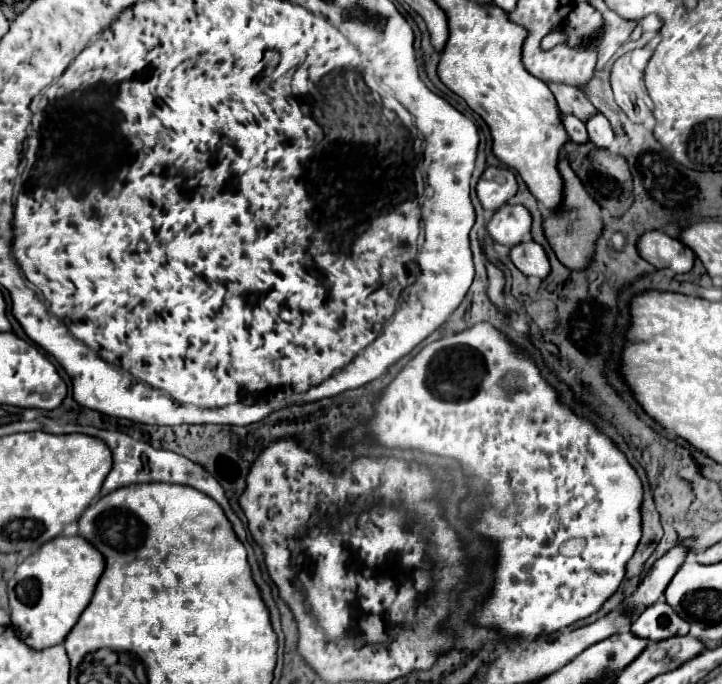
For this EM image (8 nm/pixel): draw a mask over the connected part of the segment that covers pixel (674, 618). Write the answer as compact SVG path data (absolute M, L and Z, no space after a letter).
M656 602L650 608L646 608L634 622L632 632L640 638L658 642L666 640L670 636L684 636L690 632L690 624L682 620L668 604Z

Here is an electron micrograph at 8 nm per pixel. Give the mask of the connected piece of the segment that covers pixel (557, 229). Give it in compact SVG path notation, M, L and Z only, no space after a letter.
M566 154L560 158L560 174L564 180L564 202L560 212L554 218L544 220L544 234L556 254L556 258L570 270L586 270L590 266L590 260L594 256L594 244L602 234L604 228L604 218L602 218L602 208L590 198L578 176L572 172Z

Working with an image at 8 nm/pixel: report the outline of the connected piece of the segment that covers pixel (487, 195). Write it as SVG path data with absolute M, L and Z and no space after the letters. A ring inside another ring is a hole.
M488 166L476 184L476 194L484 210L496 212L496 208L504 206L518 190L516 178L508 168Z

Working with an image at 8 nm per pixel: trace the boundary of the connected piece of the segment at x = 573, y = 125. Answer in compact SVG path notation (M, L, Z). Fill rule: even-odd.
M562 114L562 122L566 126L566 132L570 136L572 142L576 144L586 144L590 138L588 138L588 132L586 132L586 124L580 122L576 116L568 116L568 114Z

